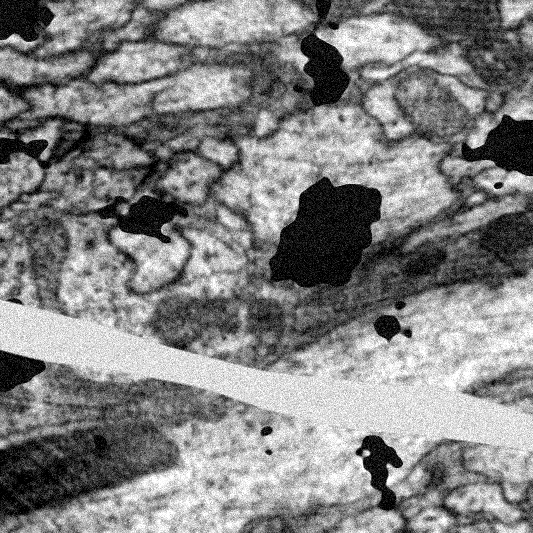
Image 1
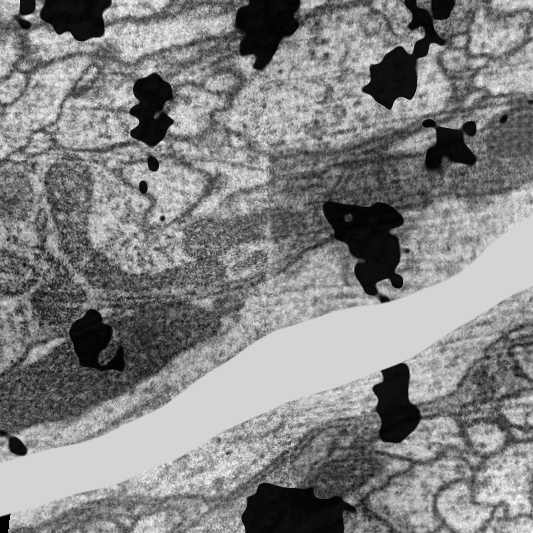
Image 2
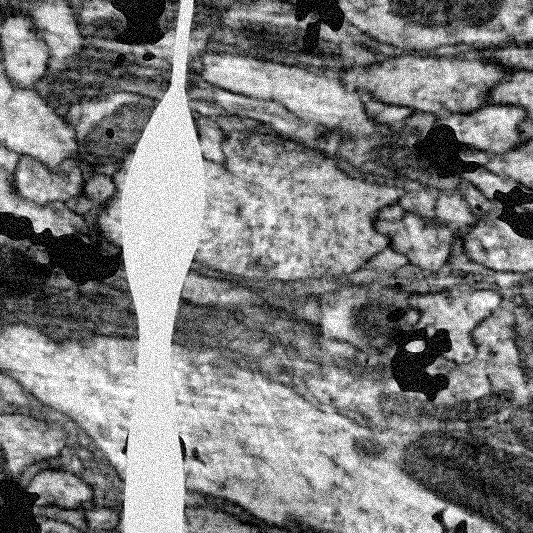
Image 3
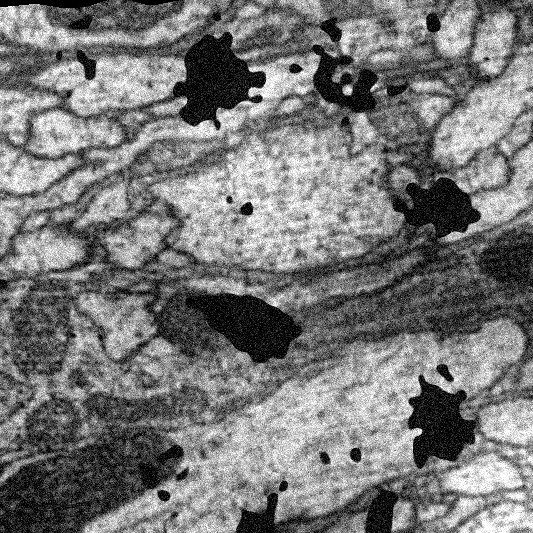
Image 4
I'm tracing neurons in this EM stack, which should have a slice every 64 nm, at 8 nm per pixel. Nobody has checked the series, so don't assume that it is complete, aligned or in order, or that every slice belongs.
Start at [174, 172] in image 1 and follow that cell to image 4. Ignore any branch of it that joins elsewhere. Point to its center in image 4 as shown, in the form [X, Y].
[132, 245]

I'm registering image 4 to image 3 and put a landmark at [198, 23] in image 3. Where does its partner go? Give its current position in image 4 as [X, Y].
[347, 13]

